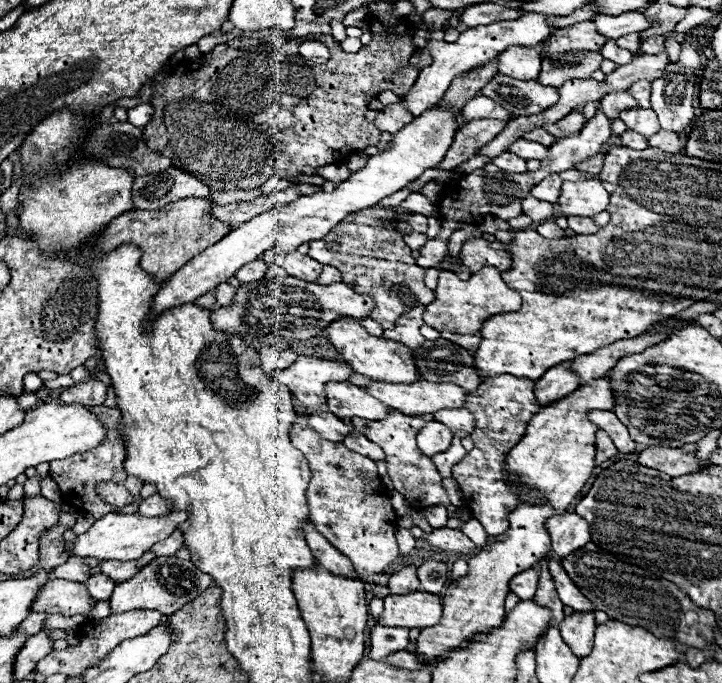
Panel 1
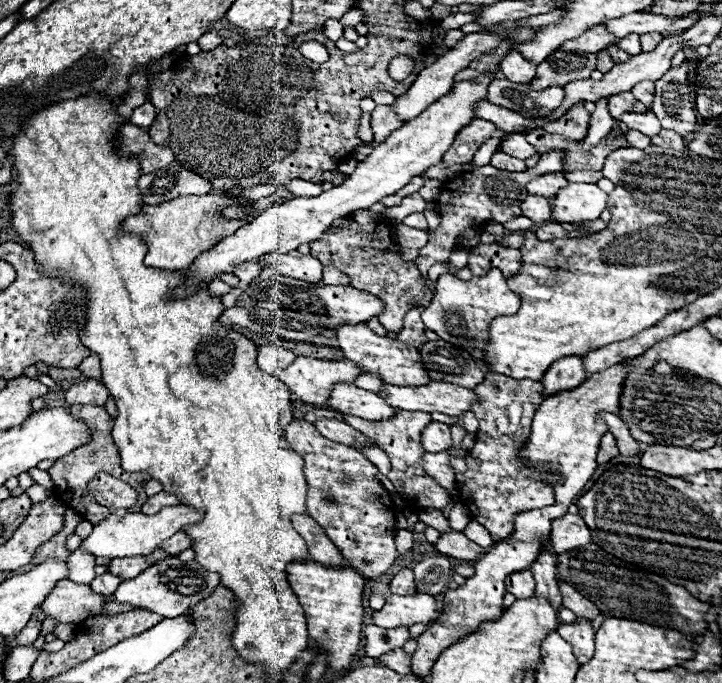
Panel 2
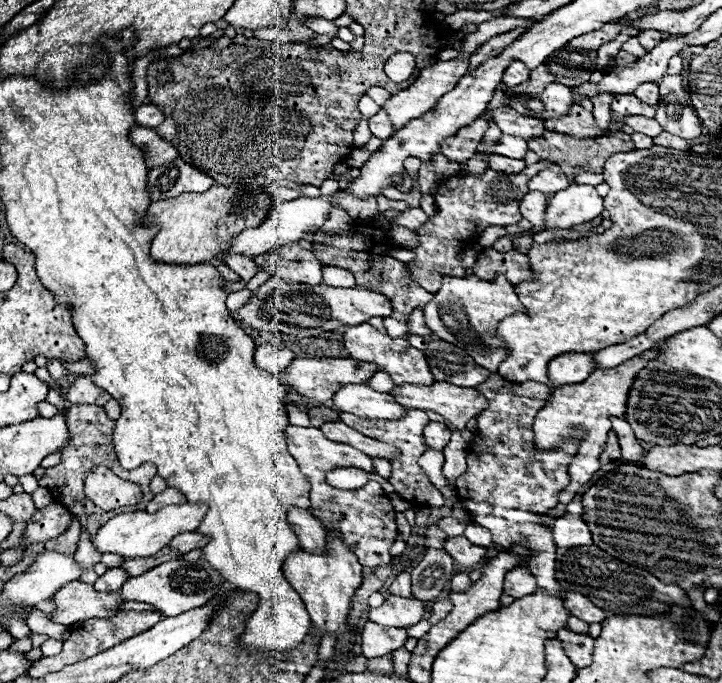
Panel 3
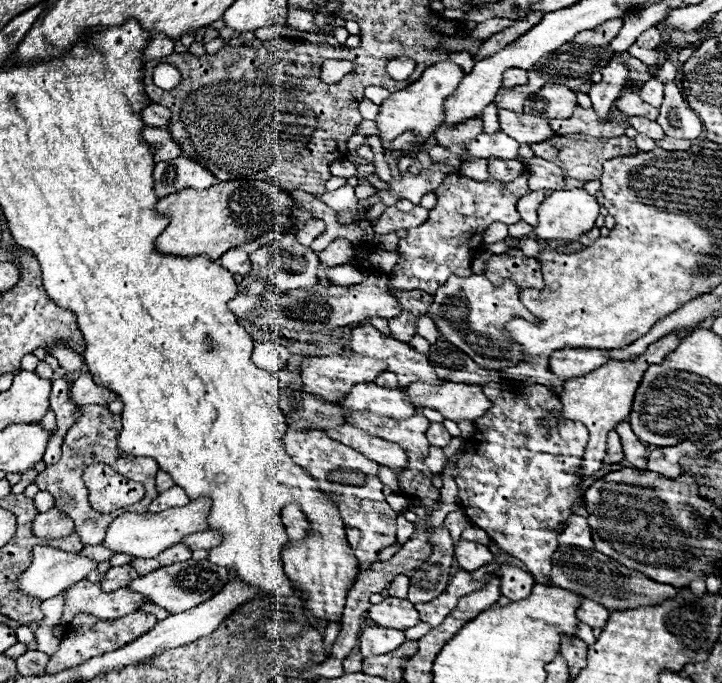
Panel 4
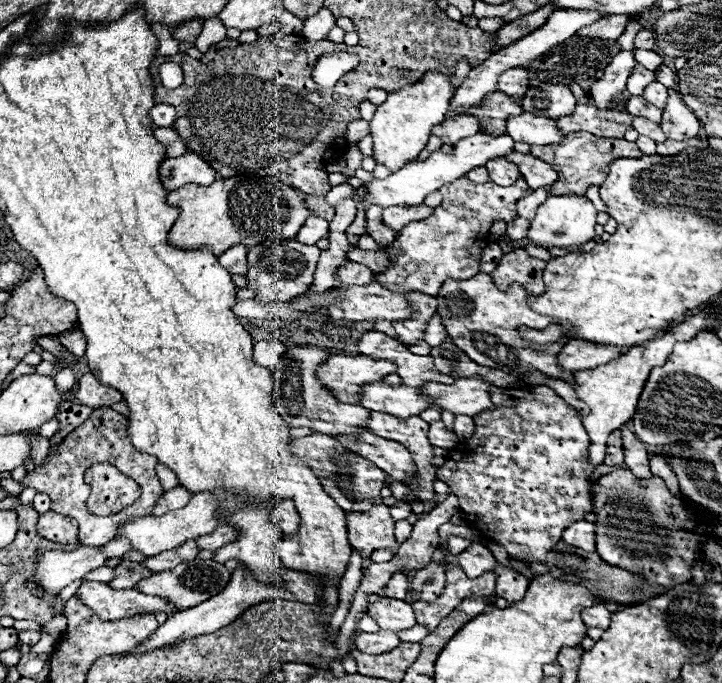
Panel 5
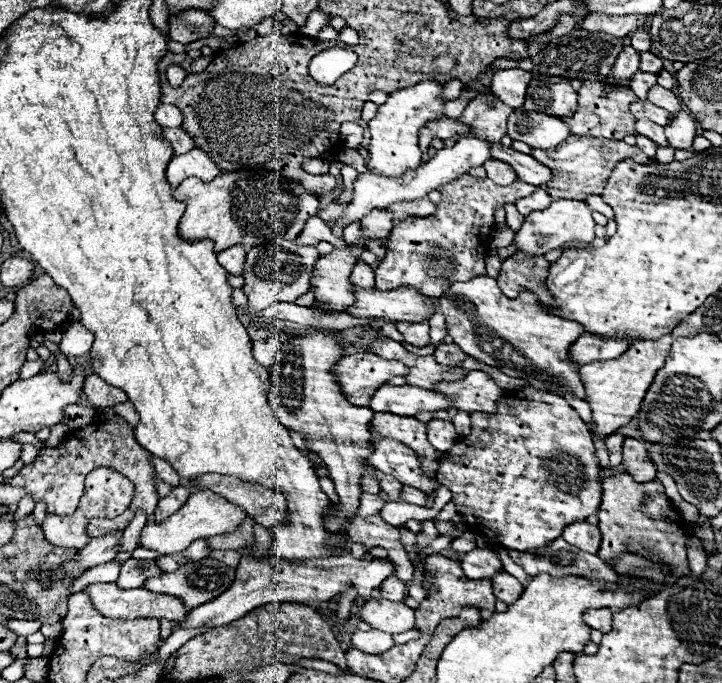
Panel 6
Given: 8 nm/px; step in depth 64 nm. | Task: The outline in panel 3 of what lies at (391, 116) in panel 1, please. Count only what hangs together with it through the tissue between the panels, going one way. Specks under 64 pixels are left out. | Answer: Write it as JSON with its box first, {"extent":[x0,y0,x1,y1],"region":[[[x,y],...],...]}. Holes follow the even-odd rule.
{"extent":[370,110,394,140],"region":[[[378,110],[372,118],[370,118],[370,130],[372,130],[372,134],[376,136],[376,138],[380,138],[380,140],[388,140],[390,136],[392,136],[392,132],[394,132],[394,126],[392,126],[392,122],[390,122],[390,118],[388,118],[388,114],[384,112],[384,110]]]}

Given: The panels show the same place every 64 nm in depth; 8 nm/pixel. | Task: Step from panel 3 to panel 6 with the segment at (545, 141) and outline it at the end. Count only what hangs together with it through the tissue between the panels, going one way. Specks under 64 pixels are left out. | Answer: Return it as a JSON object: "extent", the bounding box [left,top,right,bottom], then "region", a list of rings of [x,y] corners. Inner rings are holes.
{"extent":[530,134,648,200],"region":[[[570,134],[570,138],[566,138],[560,146],[556,146],[554,150],[532,150],[530,152],[538,162],[546,164],[550,170],[554,170],[554,178],[552,182],[548,182],[548,194],[556,200],[556,198],[578,198],[578,200],[586,200],[588,194],[600,194],[610,172],[612,166],[620,160],[632,158],[636,162],[648,162],[648,156],[638,148],[638,146],[630,146],[624,140],[622,142],[612,142],[612,140],[602,140],[602,138],[588,138],[588,136],[574,136]]]}

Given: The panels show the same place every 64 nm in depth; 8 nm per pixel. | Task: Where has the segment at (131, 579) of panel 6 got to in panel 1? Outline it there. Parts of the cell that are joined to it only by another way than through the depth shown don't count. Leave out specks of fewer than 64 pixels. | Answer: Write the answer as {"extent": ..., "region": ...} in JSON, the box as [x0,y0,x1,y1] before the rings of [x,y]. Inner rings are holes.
{"extent":[84,574,116,602],"region":[[[92,574],[92,576],[84,582],[84,586],[86,586],[88,594],[90,594],[96,602],[100,602],[100,600],[108,600],[108,598],[110,598],[110,594],[112,594],[112,590],[114,590],[116,584],[114,584],[108,576],[104,576],[104,574]]]}

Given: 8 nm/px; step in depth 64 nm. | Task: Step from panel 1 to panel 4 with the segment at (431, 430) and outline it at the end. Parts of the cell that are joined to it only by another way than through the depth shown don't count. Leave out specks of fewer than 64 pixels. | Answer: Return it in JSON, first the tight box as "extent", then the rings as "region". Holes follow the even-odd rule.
{"extent":[426,422,450,448],"region":[[[432,422],[430,424],[430,428],[426,430],[426,438],[428,438],[428,442],[430,442],[430,446],[436,446],[436,448],[444,448],[444,446],[448,446],[448,442],[450,442],[450,432],[442,426],[442,424],[438,424],[438,422]]]}

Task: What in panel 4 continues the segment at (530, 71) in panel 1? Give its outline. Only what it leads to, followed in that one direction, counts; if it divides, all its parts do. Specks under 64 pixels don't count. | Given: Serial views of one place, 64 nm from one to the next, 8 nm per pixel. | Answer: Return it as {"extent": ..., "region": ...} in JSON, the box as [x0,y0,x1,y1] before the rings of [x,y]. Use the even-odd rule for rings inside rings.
{"extent":[504,68,528,88],"region":[[[512,68],[512,70],[506,70],[504,72],[504,86],[506,88],[514,88],[514,86],[520,86],[520,84],[526,84],[526,82],[528,82],[526,70]]]}

